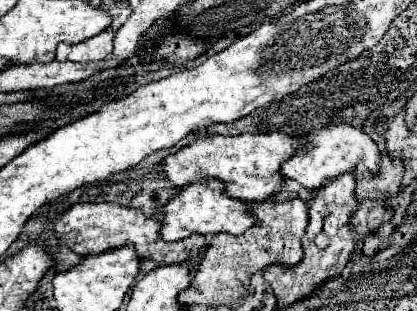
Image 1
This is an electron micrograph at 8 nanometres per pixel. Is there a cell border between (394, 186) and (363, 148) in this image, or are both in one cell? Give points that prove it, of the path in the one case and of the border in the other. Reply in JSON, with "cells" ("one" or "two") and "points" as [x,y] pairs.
{"cells":"two","points":[[353,173],[357,164],[362,162],[369,172],[378,175],[382,157]]}

